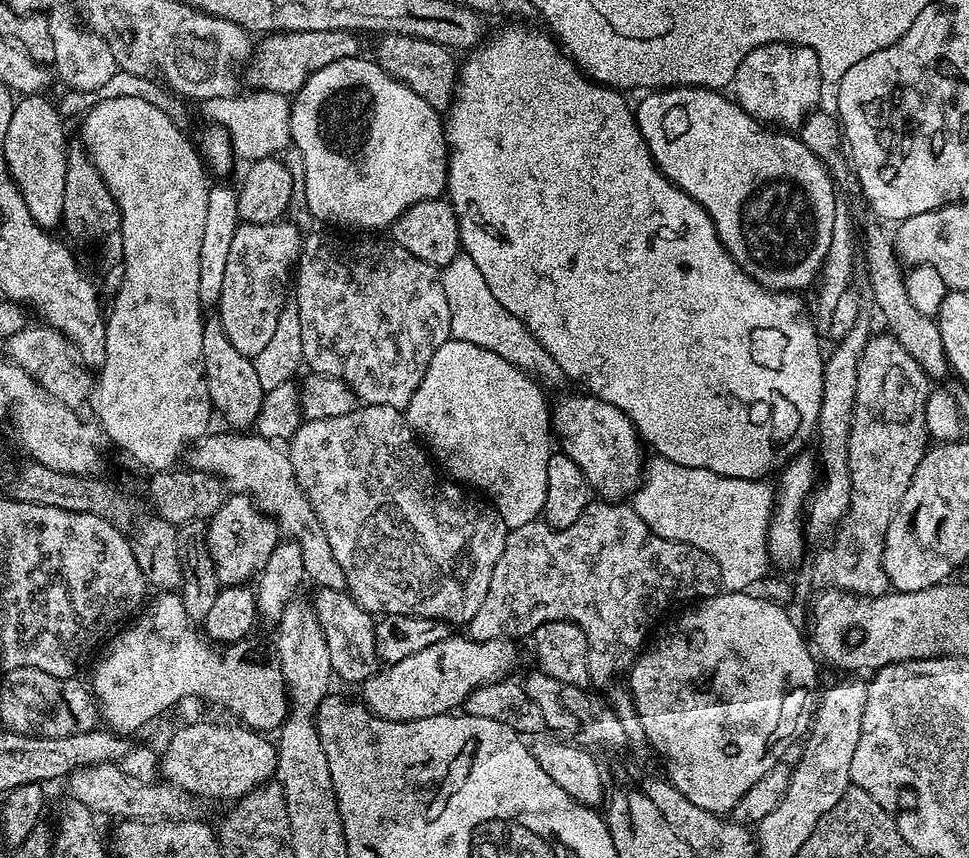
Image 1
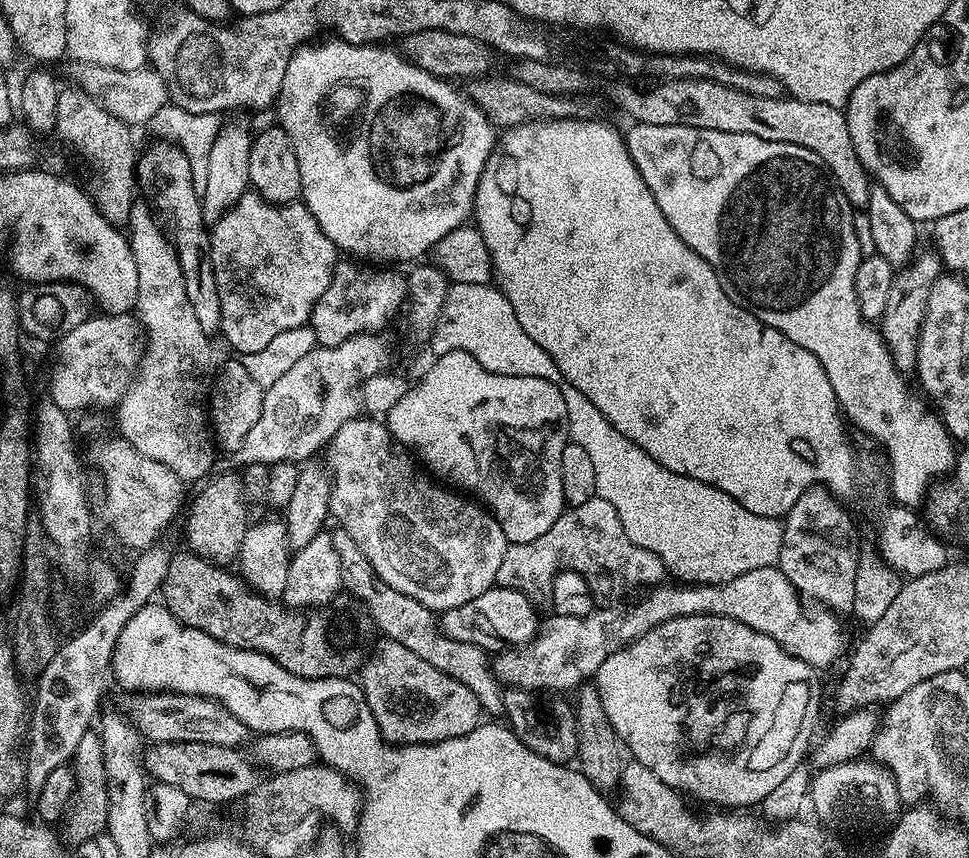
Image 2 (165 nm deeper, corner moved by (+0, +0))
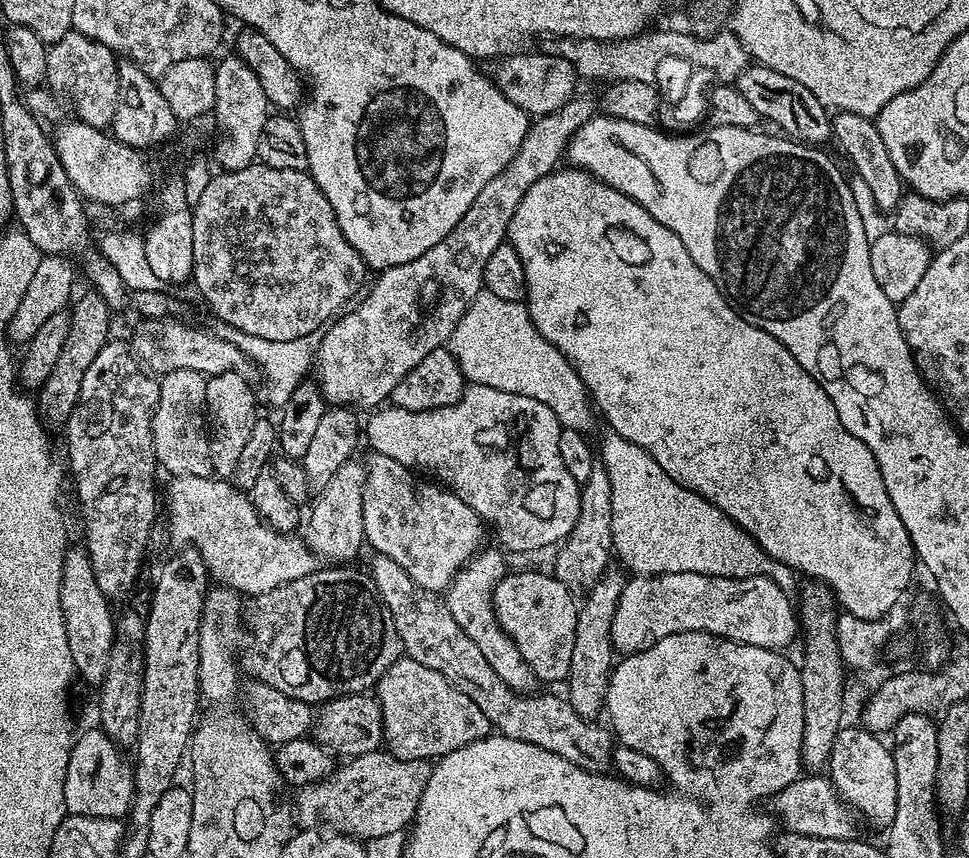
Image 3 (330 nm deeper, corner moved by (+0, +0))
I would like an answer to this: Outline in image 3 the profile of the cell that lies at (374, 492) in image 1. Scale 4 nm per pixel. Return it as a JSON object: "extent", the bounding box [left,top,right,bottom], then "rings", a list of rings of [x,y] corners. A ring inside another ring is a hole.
{"extent":[362,454,486,594],"rings":[[[372,454],[369,455],[369,460],[366,460],[366,482],[364,483],[364,497],[362,498],[362,522],[364,523],[364,539],[367,541],[369,545],[373,544],[373,549],[376,552],[381,552],[382,554],[386,554],[386,558],[394,558],[394,562],[398,562],[398,566],[402,566],[402,570],[406,570],[406,574],[410,574],[410,578],[414,578],[414,582],[418,582],[418,586],[422,586],[425,590],[433,594],[440,594],[447,589],[449,582],[459,574],[461,568],[464,567],[465,564],[468,563],[469,560],[472,559],[473,556],[476,555],[477,552],[481,551],[482,545],[480,544],[484,540],[484,528],[486,532],[486,524],[485,521],[480,519],[480,516],[474,510],[470,510],[470,506],[466,506],[466,502],[462,502],[462,498],[458,498],[451,492],[449,489],[441,486],[439,483],[433,482],[431,479],[425,478],[423,475],[417,474],[413,469],[408,468],[402,462],[394,462],[394,458],[386,458],[386,454]]]}

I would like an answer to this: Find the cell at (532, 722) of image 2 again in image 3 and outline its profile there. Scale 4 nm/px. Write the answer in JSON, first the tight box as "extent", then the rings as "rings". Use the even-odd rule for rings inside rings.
{"extent":[442,550,538,694],"rings":[[[487,550],[477,552],[449,582],[442,599],[444,605],[450,610],[450,616],[454,618],[454,622],[462,626],[462,634],[466,634],[466,638],[470,638],[470,642],[474,642],[474,646],[482,650],[482,658],[490,662],[494,674],[498,674],[498,678],[502,678],[502,682],[506,682],[506,686],[510,686],[514,691],[532,694],[538,687],[534,670],[530,670],[526,658],[522,658],[522,650],[518,650],[518,646],[514,646],[506,630],[502,630],[494,610],[492,601],[494,590],[500,579],[506,575],[505,553],[500,552],[487,552]]]}

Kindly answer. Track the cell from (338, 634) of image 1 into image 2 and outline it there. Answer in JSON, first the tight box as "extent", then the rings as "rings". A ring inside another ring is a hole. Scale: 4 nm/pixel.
{"extent":[358,638,482,744],"rings":[[[387,638],[379,642],[370,662],[361,667],[358,683],[384,740],[389,744],[433,744],[462,738],[462,734],[480,727],[482,709],[474,690],[423,661],[414,650]]]}

